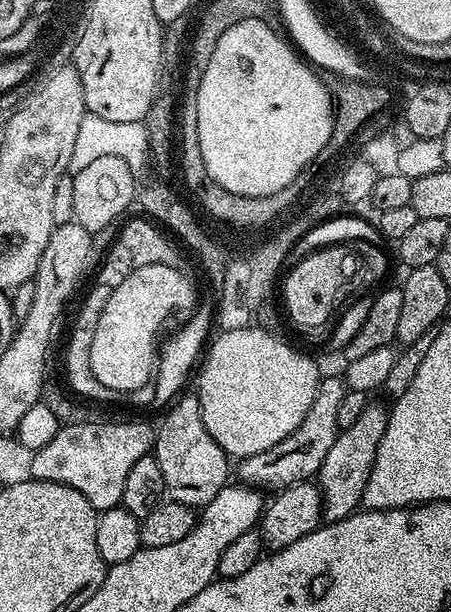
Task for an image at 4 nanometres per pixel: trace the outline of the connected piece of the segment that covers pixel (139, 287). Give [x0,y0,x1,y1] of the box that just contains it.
[89,263,197,392]

